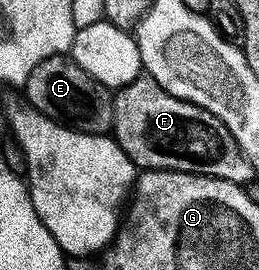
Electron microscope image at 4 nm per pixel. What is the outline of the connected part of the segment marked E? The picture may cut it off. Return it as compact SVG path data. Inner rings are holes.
M59 55L40 62L28 75L24 86L25 100L30 108L40 111L53 121L78 129L81 133L109 134L114 127L114 99L107 89L88 71L75 63L73 56Z

